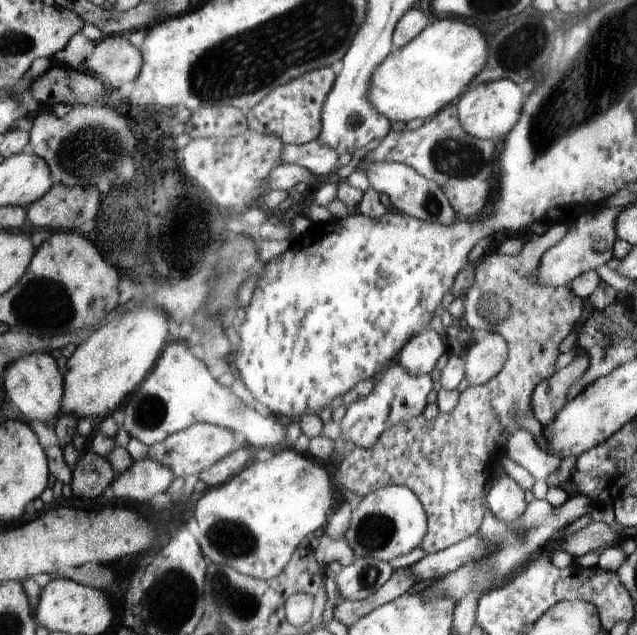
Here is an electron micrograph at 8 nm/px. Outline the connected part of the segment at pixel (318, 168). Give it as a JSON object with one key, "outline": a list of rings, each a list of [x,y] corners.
{"outline":[[[318,139],[303,145],[288,143],[282,147],[281,163],[307,168],[314,176],[323,178],[335,170],[338,154]]]}

